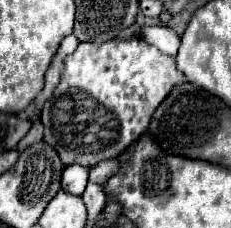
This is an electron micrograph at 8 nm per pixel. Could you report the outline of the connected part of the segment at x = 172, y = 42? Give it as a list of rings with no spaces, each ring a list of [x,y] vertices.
[[[157,24],[157,26],[143,26],[141,28],[141,38],[145,38],[149,44],[157,46],[163,54],[177,56],[181,38],[169,26],[161,26],[161,24]]]

